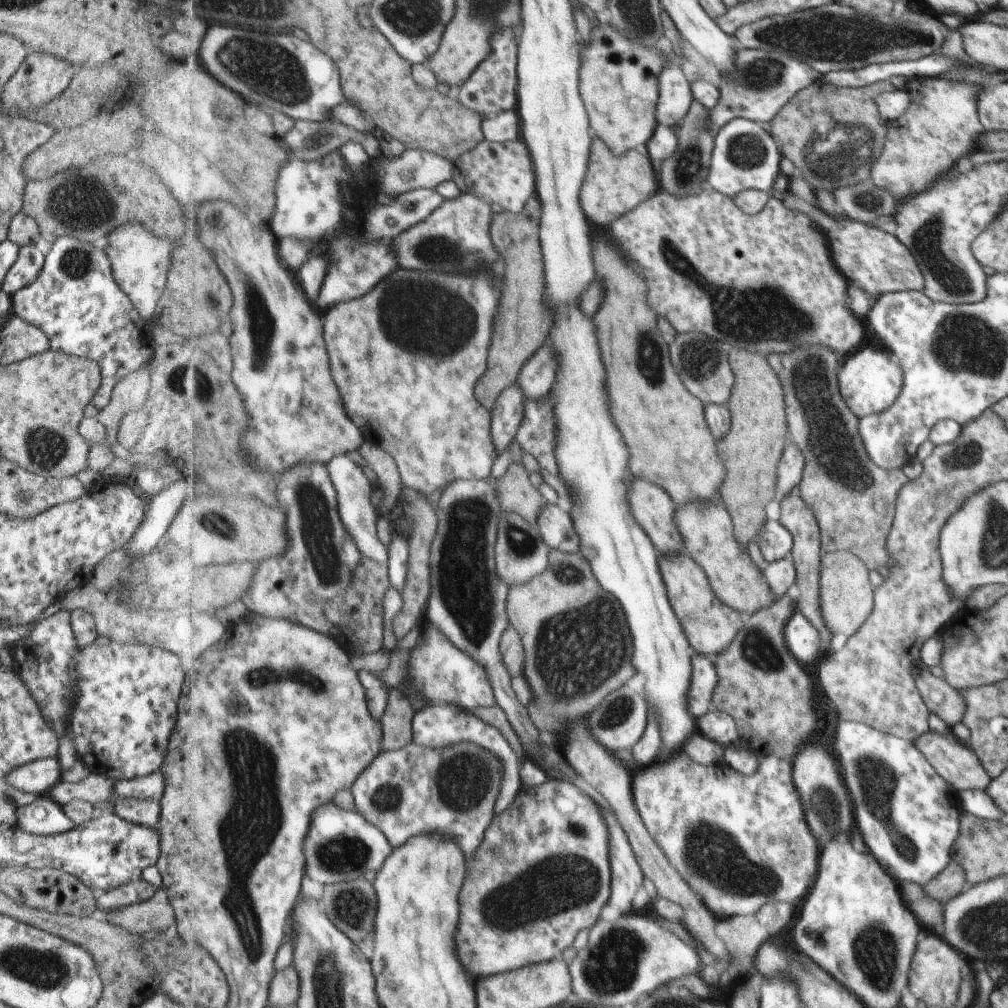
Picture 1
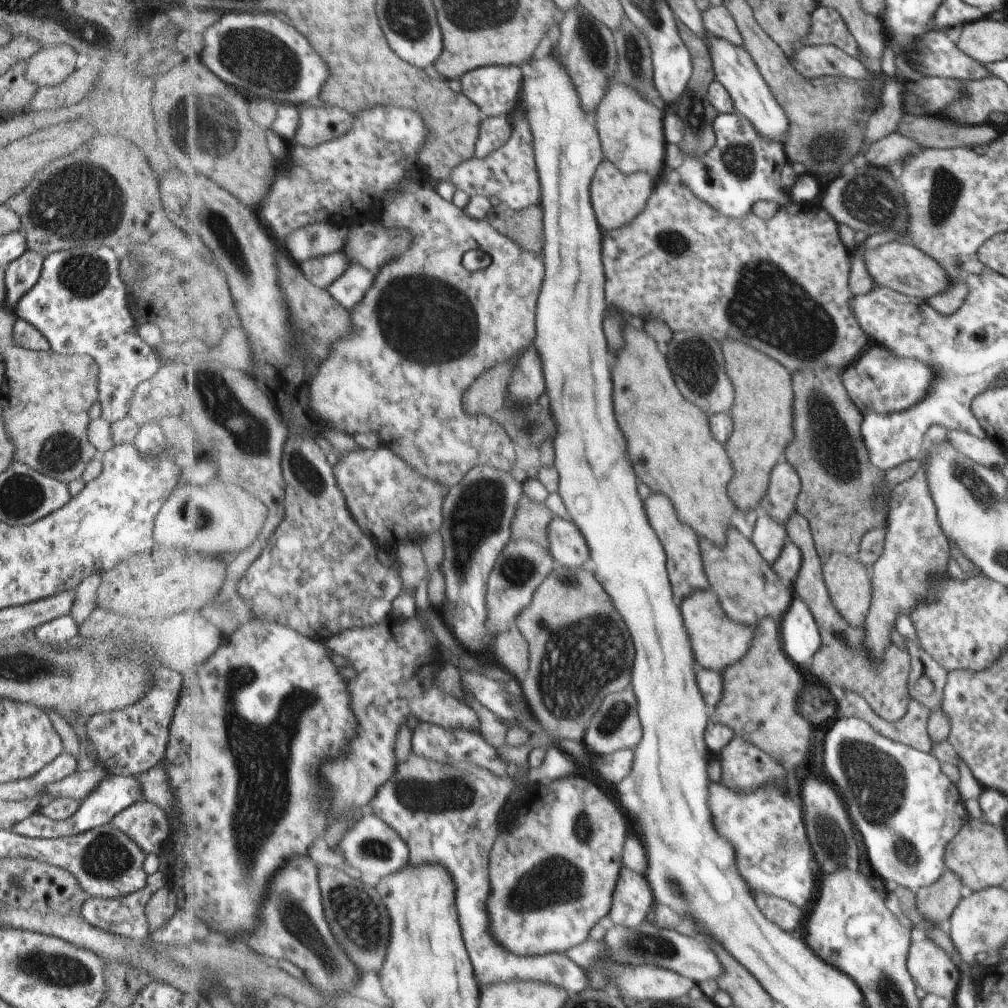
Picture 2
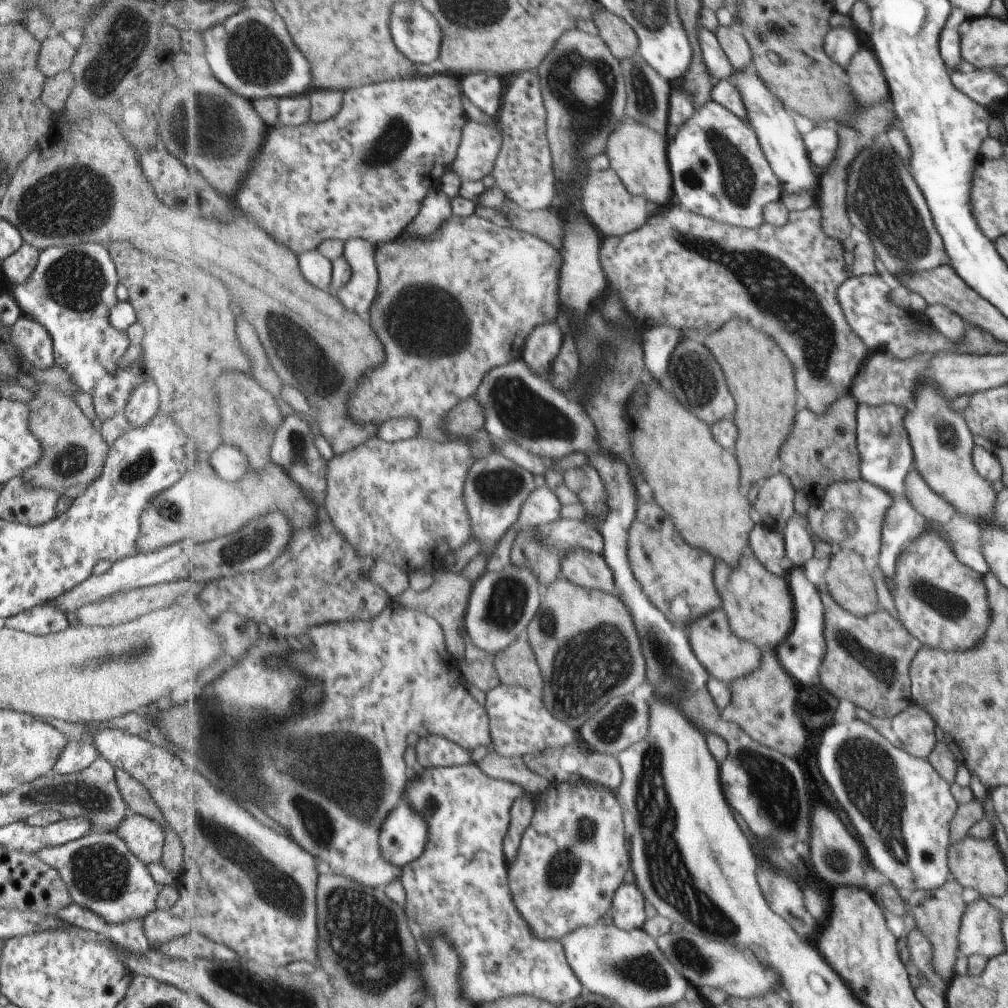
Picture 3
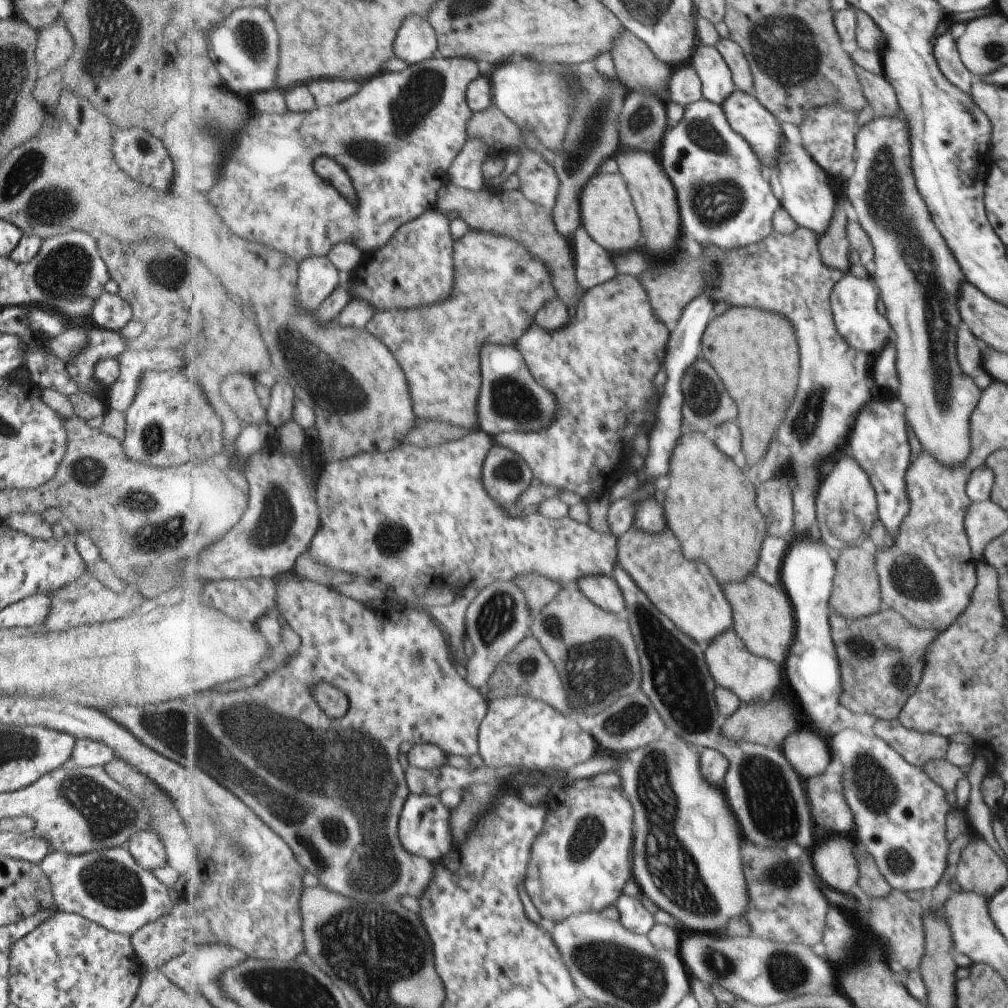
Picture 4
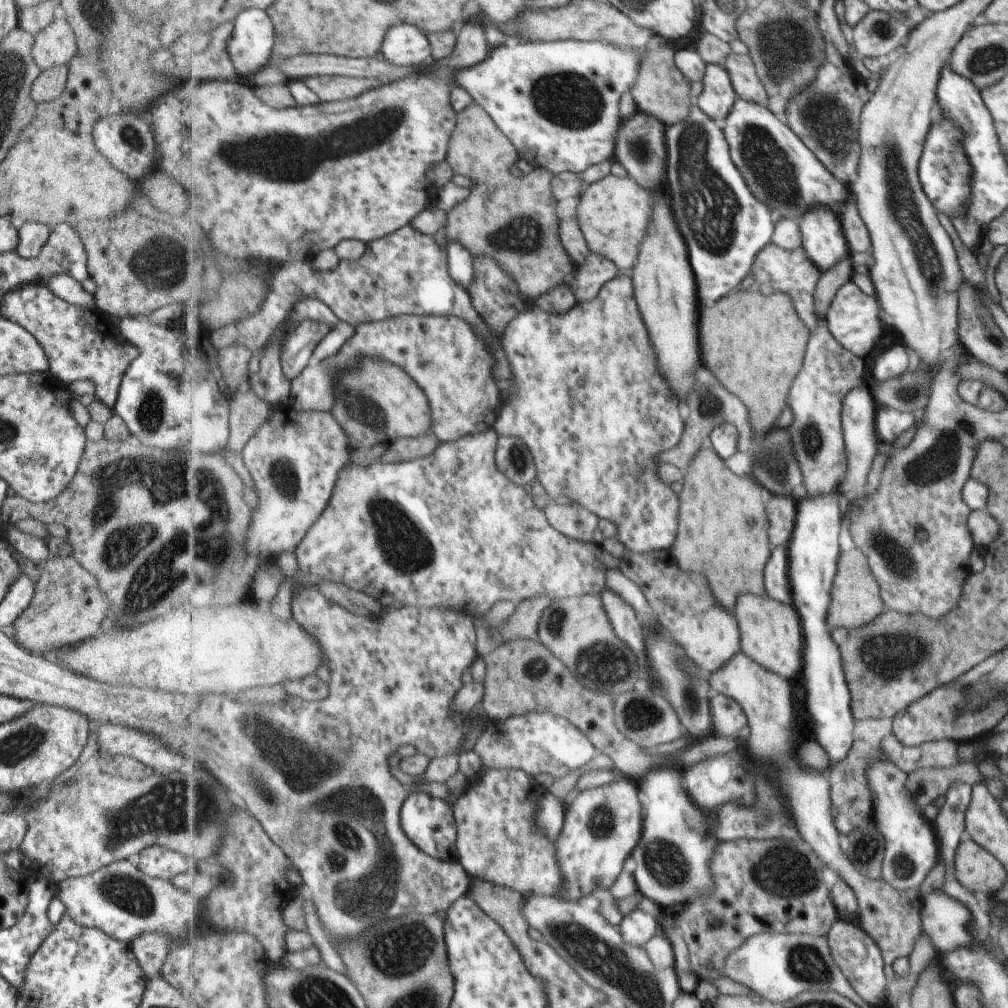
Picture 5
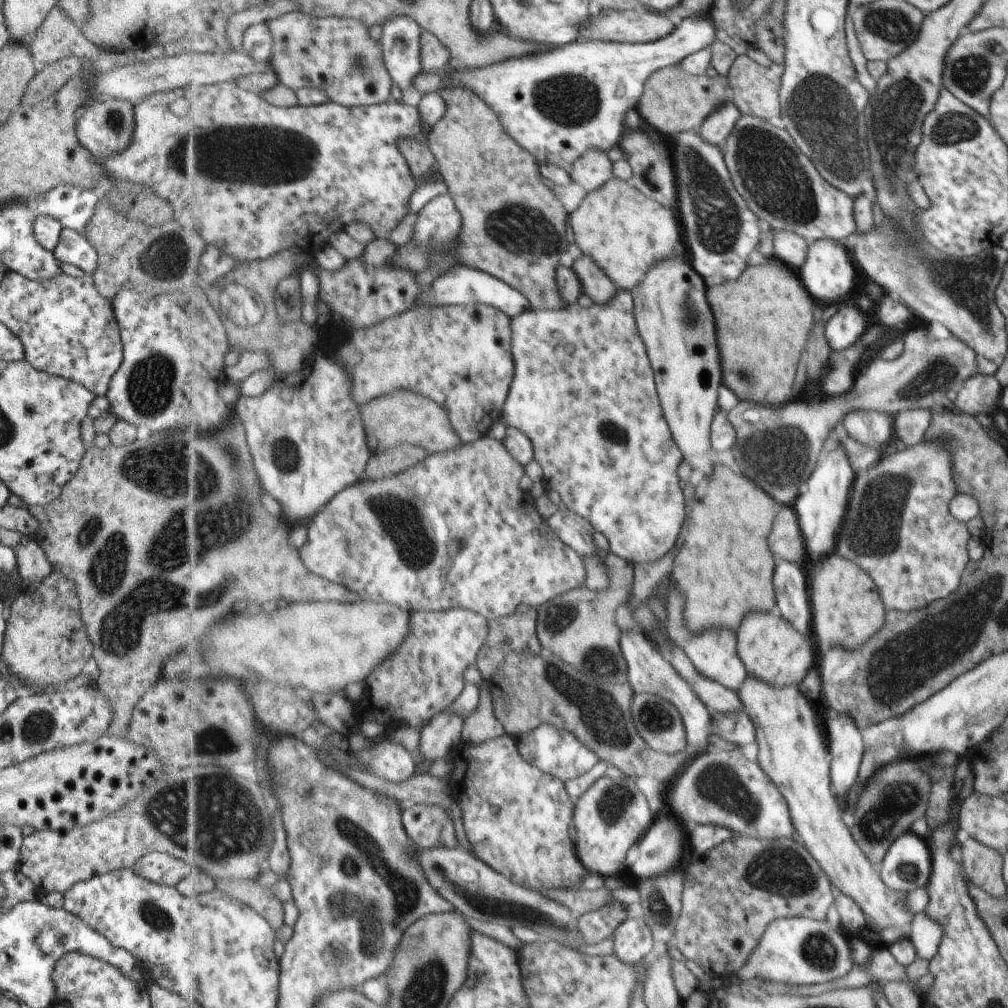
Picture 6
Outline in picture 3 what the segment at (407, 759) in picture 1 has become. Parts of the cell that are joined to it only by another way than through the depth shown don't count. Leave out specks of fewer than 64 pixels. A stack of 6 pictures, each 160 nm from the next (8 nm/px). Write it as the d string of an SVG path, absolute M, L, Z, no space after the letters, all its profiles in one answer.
M475 763L467 766L429 767L426 769L418 767L412 775L414 779L409 777L404 798L406 797L410 801L416 813L420 813L426 819L429 832L428 841L422 856L414 860L410 865L407 865L402 870L402 875L399 878L403 888L407 890L407 916L409 916L411 924L415 924L411 928L419 928L419 936L423 936L423 934L425 936L443 934L443 936L451 936L451 940L455 940L455 944L459 944L459 952L463 952L463 960L467 964L467 972L463 972L463 982L467 984L467 996L471 996L471 1000L475 1000L477 1004L484 1005L509 995L531 995L561 1006L561 1004L569 1003L569 1000L575 1000L577 996L581 996L581 992L584 992L585 988L581 984L581 980L577 978L577 974L573 972L573 968L569 966L569 962L565 958L565 948L561 946L560 941L553 939L543 940L534 935L530 924L527 924L527 920L516 907L511 887L509 886L508 860L504 853L504 838L509 830L512 806L518 798L526 794L527 790L517 783L489 776Z

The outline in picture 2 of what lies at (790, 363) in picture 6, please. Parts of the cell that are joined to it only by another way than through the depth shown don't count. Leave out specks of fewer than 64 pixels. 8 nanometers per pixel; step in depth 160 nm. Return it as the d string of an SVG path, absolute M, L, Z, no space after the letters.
M727 340L723 346L725 358L727 358L726 368L728 375L735 384L737 394L737 408L731 410L731 416L735 420L735 432L729 442L727 442L727 450L729 456L735 464L735 480L731 482L731 496L737 502L738 509L745 514L753 508L757 508L763 500L769 486L774 466L787 453L787 448L796 437L796 430L794 429L794 386L791 382L791 374L787 369L773 357L769 357L757 350L753 350L751 345L745 346L741 342L733 342Z

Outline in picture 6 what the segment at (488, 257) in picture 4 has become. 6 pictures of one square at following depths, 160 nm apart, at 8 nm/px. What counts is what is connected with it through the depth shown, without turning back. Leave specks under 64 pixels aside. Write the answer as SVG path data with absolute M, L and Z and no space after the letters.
M487 305L415 307L379 324L342 332L347 340L337 352L337 362L349 374L353 372L353 396L359 400L359 404L371 402L373 398L401 388L421 392L426 397L431 396L449 412L451 424L463 443L475 442L489 434L494 424L501 420L514 379L515 361L512 352L512 317L498 308Z

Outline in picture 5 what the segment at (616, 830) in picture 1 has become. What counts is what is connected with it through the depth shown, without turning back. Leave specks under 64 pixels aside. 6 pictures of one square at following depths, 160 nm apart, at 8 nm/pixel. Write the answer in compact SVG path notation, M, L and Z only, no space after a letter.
M634 909L624 916L619 929L623 938L632 945L648 945L648 942L658 934L657 920L653 916Z

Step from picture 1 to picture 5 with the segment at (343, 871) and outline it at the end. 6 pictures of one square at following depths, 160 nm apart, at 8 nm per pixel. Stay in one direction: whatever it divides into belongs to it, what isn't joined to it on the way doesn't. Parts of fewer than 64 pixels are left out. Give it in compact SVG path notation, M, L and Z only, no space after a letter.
M423 791L410 793L402 806L402 827L407 836L429 856L439 860L459 860L458 824L454 807L441 798L430 796Z

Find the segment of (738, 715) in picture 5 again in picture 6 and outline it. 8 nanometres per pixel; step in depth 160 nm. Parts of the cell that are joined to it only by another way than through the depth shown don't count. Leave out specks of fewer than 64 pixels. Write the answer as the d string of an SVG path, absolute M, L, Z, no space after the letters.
M743 709L726 713L713 712L712 726L714 734L737 747L757 742L756 726Z

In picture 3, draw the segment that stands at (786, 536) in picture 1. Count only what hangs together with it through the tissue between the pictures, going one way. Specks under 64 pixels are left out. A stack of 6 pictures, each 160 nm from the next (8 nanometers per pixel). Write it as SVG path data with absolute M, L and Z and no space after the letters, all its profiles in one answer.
M757 520L751 531L750 551L776 575L787 576L788 562L784 535Z

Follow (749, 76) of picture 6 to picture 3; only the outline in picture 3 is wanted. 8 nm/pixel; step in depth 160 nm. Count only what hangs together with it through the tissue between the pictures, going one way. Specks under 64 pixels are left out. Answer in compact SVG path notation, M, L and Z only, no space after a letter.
M736 23L719 25L715 33L735 69L749 69L754 65L750 44Z

